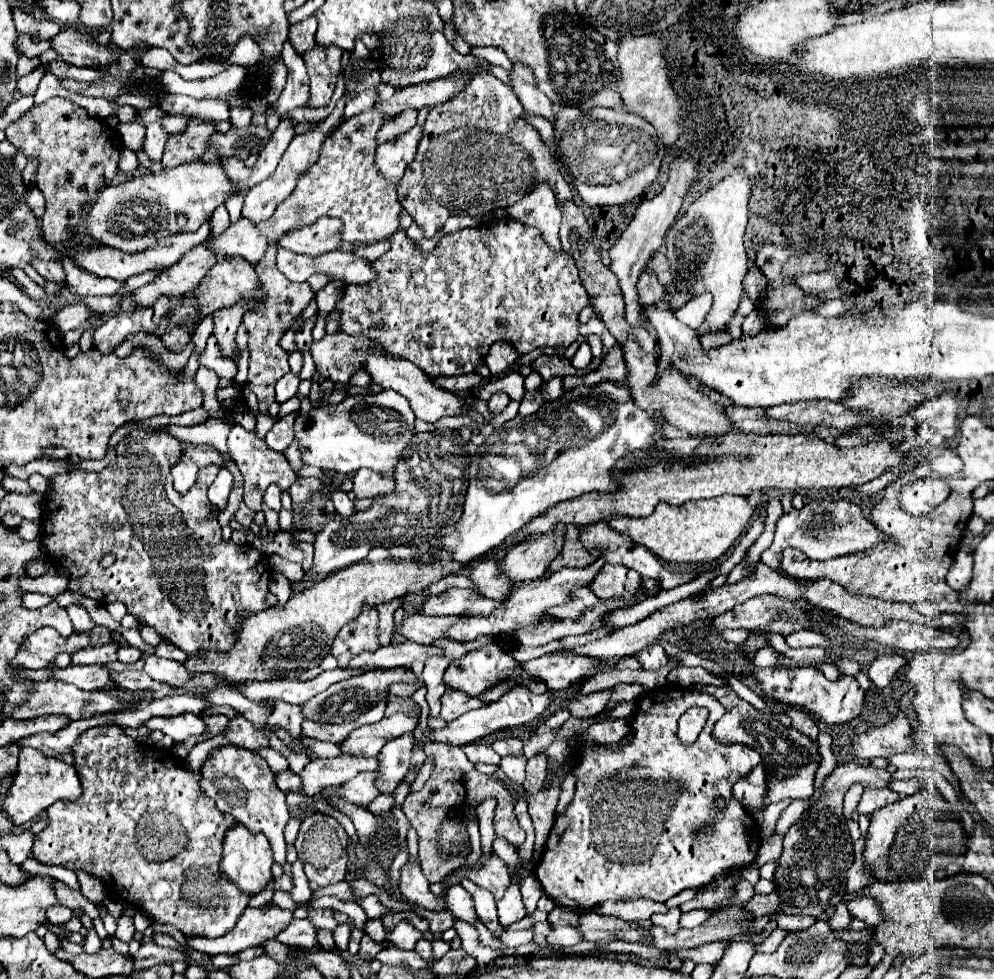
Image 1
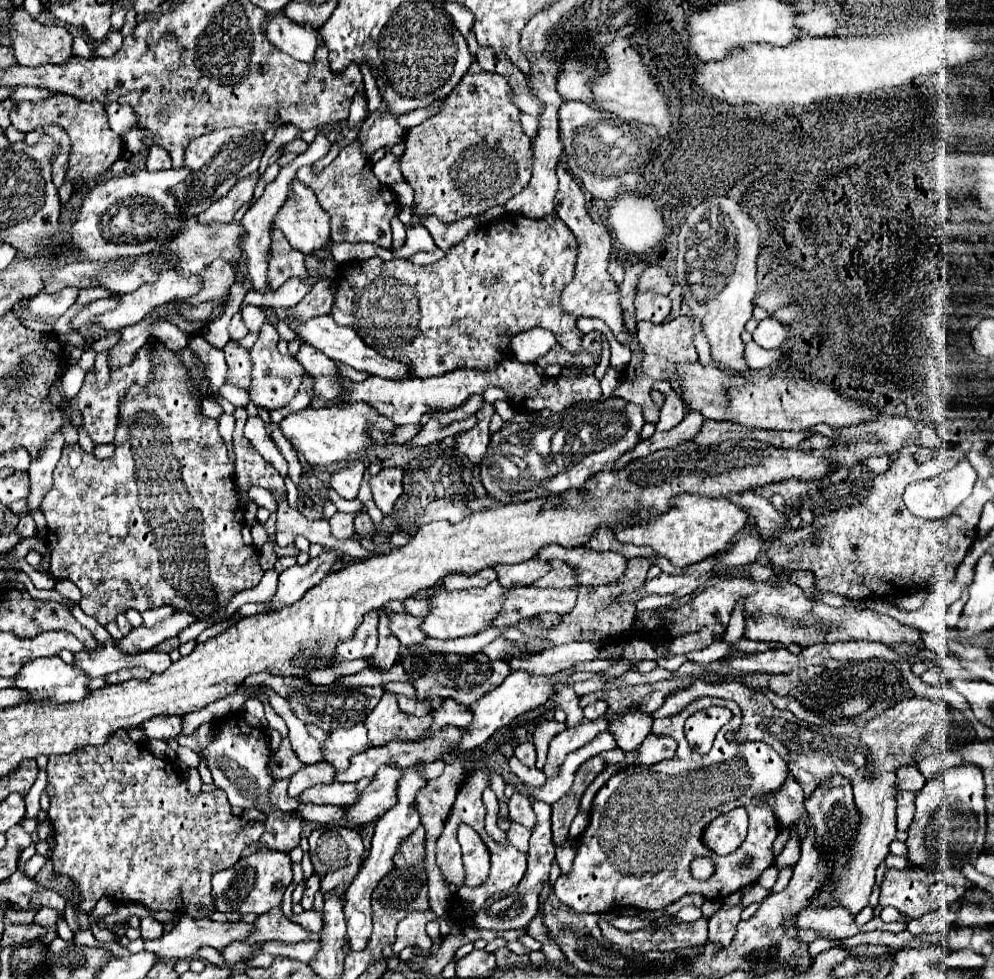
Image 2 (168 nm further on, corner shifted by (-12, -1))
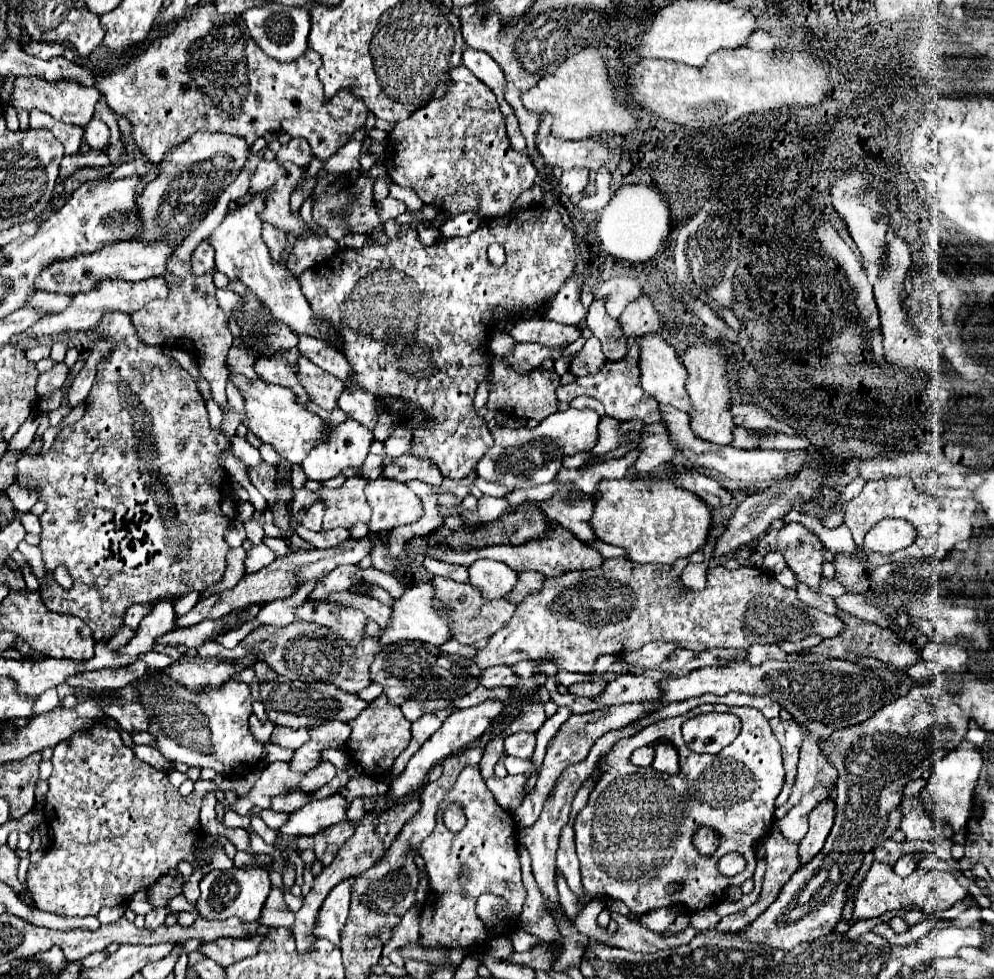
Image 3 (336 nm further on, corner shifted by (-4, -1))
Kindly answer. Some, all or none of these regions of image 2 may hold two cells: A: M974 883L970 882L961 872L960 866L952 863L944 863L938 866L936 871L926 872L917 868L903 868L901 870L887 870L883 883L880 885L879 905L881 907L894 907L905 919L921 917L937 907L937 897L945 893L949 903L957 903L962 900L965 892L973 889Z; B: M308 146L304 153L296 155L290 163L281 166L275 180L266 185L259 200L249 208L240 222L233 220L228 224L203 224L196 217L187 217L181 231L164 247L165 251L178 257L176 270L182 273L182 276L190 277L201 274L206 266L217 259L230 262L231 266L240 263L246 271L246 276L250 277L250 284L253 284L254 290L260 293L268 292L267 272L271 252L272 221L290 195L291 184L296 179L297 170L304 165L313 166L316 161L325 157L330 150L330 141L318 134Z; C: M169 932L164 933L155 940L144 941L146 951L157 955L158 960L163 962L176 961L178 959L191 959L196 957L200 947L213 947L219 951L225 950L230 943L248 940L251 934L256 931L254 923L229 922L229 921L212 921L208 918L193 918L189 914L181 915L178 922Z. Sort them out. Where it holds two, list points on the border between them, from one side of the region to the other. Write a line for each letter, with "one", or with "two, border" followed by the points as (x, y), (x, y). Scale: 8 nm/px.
A: one
B: two, border (240, 221), (245, 233), (240, 239), (241, 256), (239, 262)
C: one

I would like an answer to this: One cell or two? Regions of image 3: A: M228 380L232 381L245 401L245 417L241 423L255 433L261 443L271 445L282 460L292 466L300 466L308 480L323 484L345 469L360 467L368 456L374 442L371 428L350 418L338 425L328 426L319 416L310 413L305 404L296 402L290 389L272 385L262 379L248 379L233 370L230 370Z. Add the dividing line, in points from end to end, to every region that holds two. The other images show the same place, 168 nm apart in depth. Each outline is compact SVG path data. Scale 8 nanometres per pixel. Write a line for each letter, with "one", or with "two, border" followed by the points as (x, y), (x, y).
A: two, border (328, 426), (323, 438), (308, 453), (300, 466)

